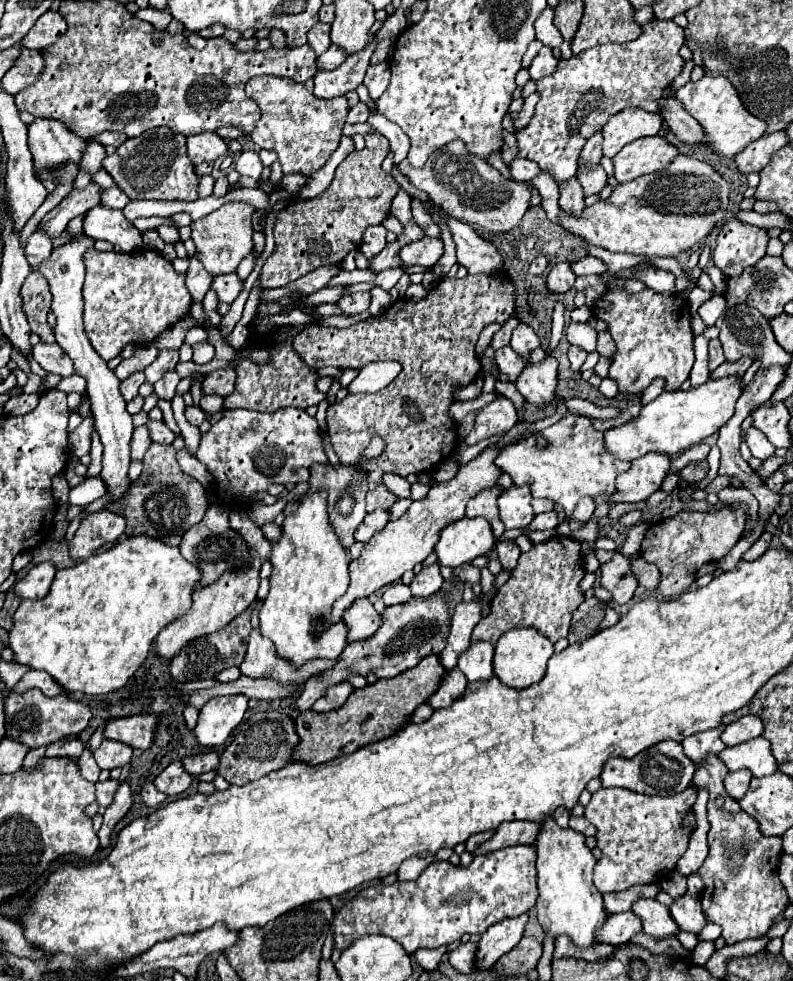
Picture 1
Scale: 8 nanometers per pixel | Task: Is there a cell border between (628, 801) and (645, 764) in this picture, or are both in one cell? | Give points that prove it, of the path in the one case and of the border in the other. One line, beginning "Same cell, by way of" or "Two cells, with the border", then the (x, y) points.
Two cells, with the border (602, 787), (626, 788), (626, 790), (631, 790), (632, 792), (648, 794), (648, 796), (663, 797), (675, 796), (690, 787)

